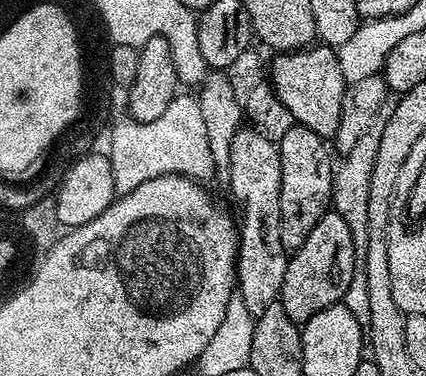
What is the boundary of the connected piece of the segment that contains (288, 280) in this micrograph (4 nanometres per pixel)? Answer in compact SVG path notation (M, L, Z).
M330 209L322 221L314 225L310 237L302 241L297 251L291 252L278 300L282 309L286 309L286 317L300 325L305 319L314 317L314 313L322 313L322 309L341 302L346 289L350 289L350 277L354 277L357 269L358 252L354 237L350 237L346 221L342 221L337 211Z

